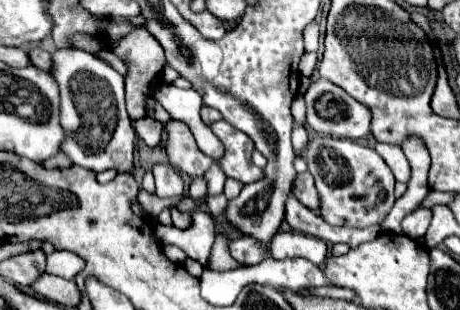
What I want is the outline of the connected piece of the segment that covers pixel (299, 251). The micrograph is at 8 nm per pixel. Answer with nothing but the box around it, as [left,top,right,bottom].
[270,232,328,266]

